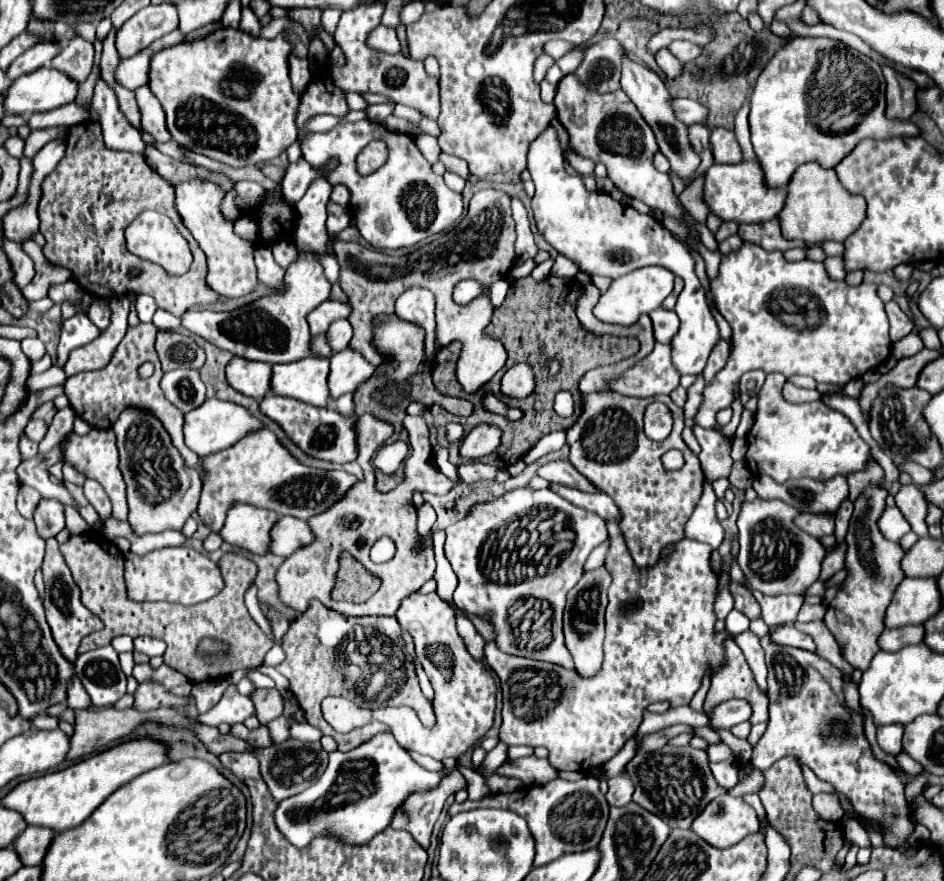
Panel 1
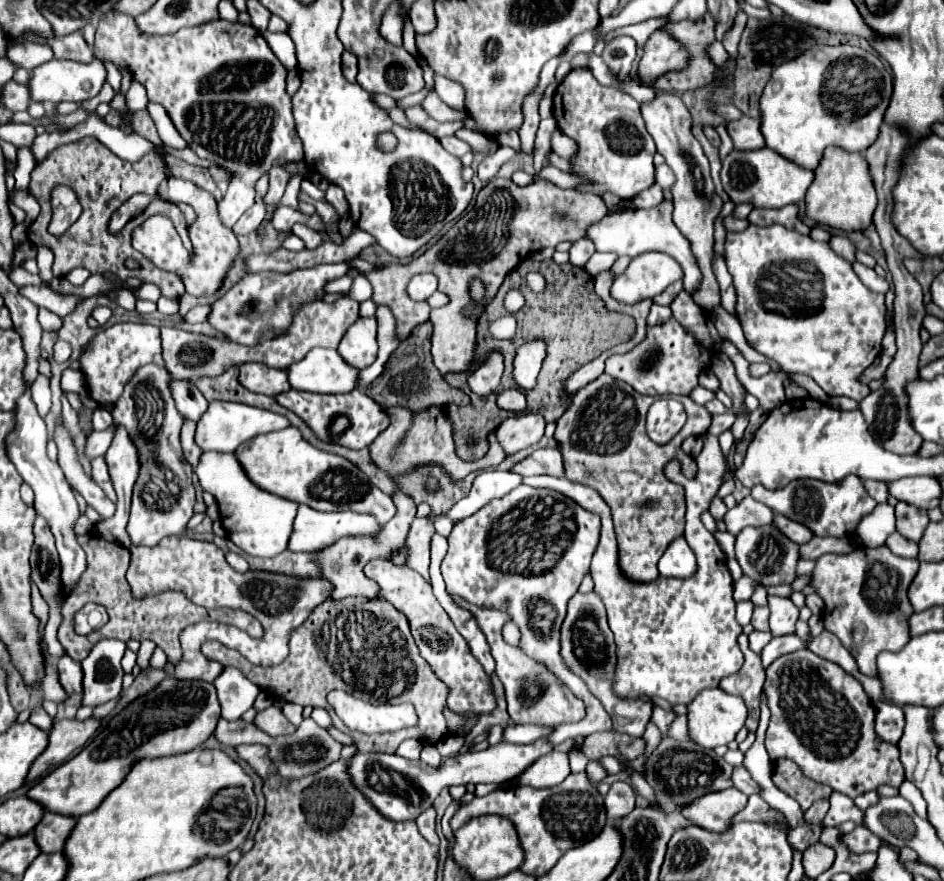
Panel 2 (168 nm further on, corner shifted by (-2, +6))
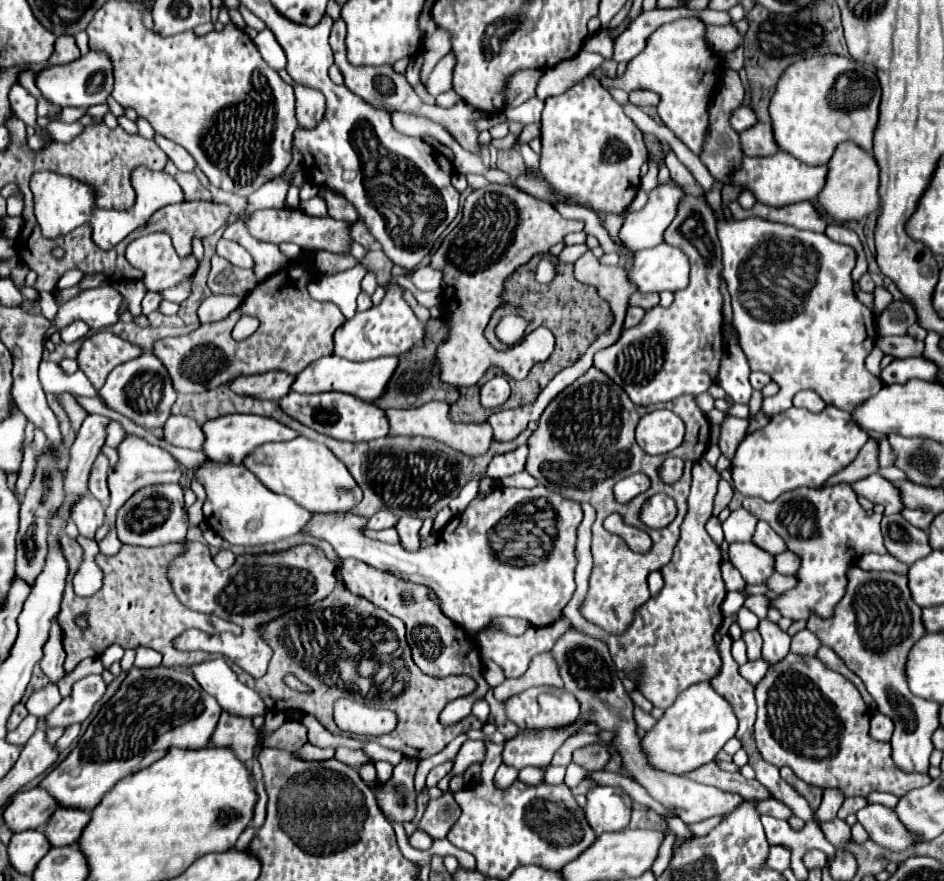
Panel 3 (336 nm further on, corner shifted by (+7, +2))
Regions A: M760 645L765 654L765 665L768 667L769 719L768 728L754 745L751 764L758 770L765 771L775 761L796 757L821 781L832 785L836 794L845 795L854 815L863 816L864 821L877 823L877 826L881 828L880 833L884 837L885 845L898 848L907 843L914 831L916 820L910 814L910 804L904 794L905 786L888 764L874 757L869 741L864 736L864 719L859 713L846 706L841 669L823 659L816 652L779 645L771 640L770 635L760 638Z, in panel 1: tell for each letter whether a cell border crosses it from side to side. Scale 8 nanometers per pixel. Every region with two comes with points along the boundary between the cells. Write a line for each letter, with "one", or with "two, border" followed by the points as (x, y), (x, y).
A: one

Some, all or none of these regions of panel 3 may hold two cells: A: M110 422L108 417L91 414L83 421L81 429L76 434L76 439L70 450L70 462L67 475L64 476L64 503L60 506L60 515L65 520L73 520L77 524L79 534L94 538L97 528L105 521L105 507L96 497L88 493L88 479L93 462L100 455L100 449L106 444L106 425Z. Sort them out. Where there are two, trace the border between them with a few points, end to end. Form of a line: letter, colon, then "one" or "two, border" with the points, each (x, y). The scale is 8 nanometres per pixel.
A: two, border (87, 492), (80, 494), (69, 507), (68, 514), (70, 519)

